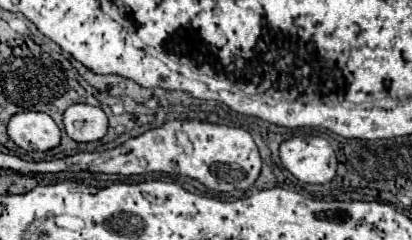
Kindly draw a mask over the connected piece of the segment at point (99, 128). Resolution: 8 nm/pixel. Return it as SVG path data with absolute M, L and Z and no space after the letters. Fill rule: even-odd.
M72 104L64 112L64 130L76 142L96 142L108 130L108 118L102 108L90 104Z

